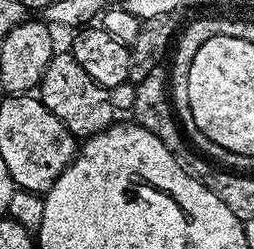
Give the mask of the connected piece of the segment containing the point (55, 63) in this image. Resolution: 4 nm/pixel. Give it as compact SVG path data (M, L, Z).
M56 52L49 60L45 68L45 76L41 79L37 87L37 97L65 124L65 128L70 134L74 134L76 139L86 140L92 138L97 132L109 128L116 121L115 106L111 103L112 91L106 86L97 84L81 64L70 52Z

